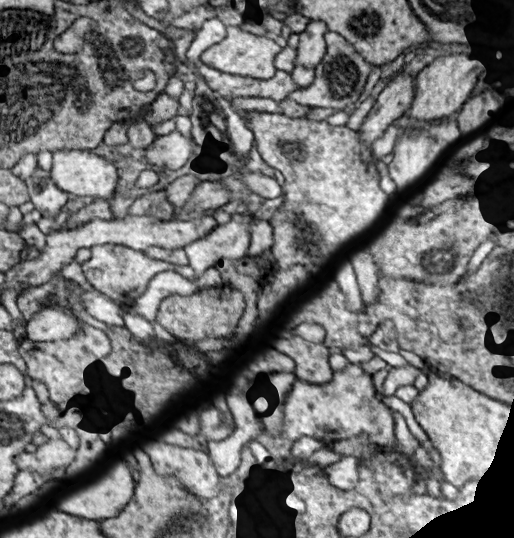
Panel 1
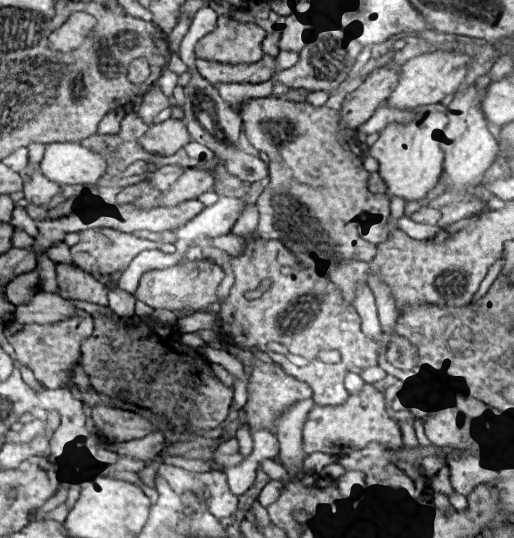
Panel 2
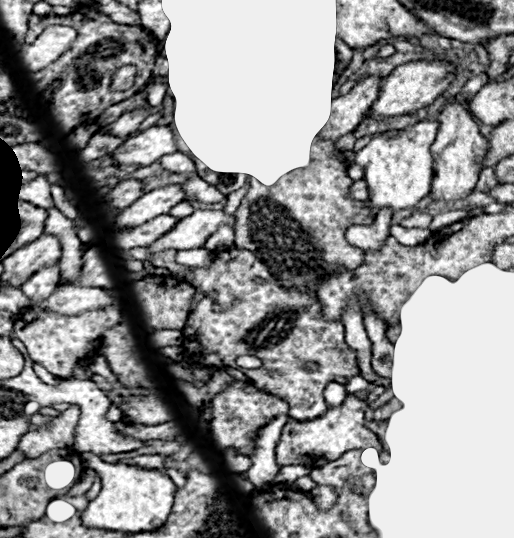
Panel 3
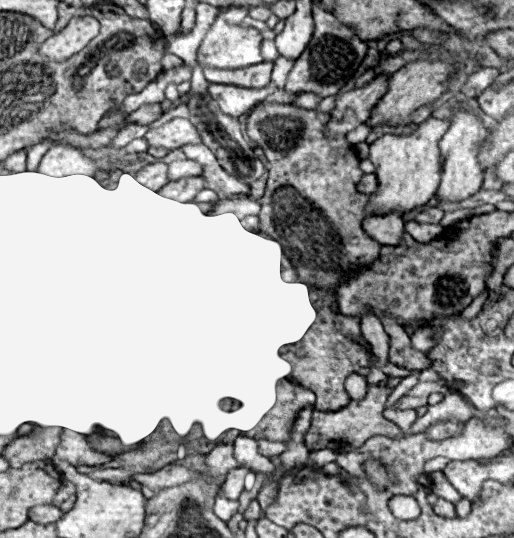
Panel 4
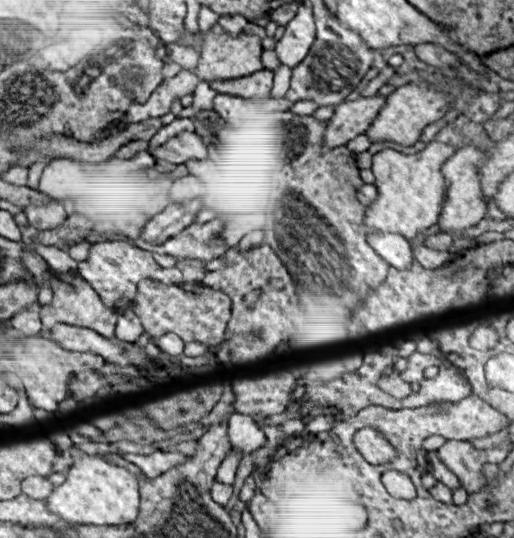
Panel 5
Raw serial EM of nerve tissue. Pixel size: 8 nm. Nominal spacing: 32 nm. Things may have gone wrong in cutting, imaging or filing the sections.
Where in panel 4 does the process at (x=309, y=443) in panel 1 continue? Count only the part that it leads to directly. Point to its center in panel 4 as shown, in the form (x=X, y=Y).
(x=319, y=458)

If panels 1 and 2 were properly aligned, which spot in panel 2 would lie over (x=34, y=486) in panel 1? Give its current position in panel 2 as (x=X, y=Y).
(x=15, y=461)

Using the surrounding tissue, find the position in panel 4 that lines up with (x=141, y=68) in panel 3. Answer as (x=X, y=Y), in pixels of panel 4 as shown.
(x=153, y=62)

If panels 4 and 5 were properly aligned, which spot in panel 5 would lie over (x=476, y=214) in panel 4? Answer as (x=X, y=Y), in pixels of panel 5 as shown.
(x=482, y=242)

